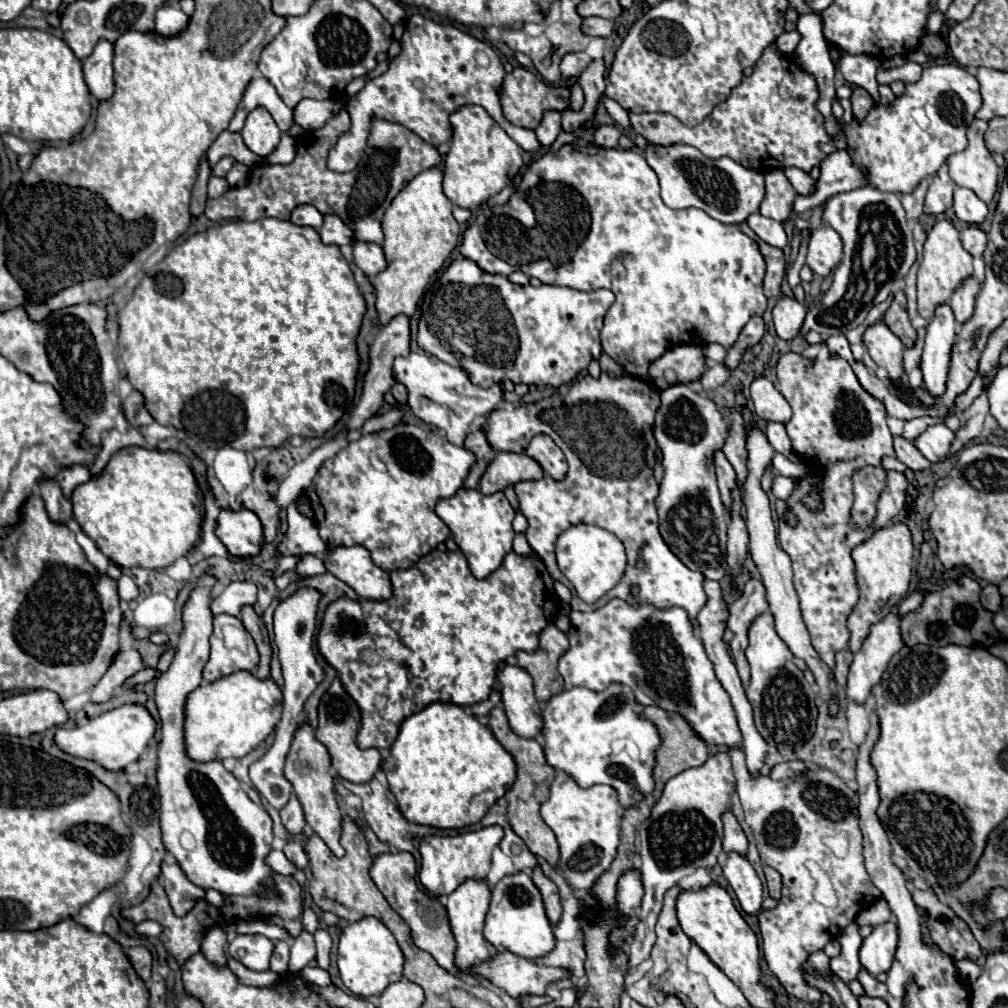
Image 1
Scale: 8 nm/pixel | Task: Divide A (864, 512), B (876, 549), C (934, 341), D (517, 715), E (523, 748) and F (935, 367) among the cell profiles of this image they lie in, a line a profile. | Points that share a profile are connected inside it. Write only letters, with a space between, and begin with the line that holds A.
A
B
C F
D
E

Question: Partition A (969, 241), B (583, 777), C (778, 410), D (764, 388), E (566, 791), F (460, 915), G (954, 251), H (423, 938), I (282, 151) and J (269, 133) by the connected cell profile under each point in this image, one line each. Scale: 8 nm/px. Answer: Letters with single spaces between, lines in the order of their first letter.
A
B
C D
E
F
G
H
I
J

